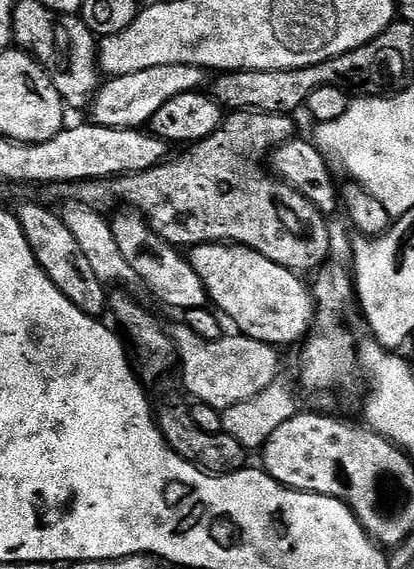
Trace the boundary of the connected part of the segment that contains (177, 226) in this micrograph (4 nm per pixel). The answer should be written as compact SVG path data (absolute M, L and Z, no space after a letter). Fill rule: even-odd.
M232 111L224 118L221 126L216 129L212 135L205 137L199 143L190 144L179 156L168 158L166 161L158 163L153 169L141 171L136 175L121 175L112 179L89 179L85 183L78 184L74 188L74 198L80 203L86 203L88 207L96 209L102 208L102 203L107 203L111 199L111 195L115 199L120 199L121 202L127 203L128 208L134 209L138 214L146 219L155 232L157 232L166 243L171 243L173 246L180 249L190 249L196 247L198 243L230 243L240 247L248 247L257 253L261 253L261 257L269 257L269 261L273 261L277 265L281 265L285 269L296 273L314 272L316 269L324 266L328 262L327 254L331 251L331 235L327 232L328 220L323 212L317 210L301 193L297 193L289 184L284 183L282 179L275 178L274 174L268 173L259 162L266 160L275 148L280 147L283 143L287 143L296 134L296 120L290 115L274 115L273 113L261 113L260 111Z

